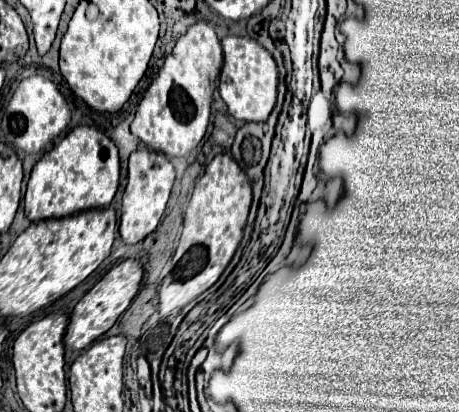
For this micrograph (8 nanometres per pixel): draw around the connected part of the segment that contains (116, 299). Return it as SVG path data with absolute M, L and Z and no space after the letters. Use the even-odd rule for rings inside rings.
M124 260L124 262L116 264L108 274L104 274L104 278L98 284L94 284L82 296L82 300L74 306L66 334L64 334L64 344L72 350L84 350L92 342L96 342L104 332L108 332L112 328L112 324L120 318L120 314L130 306L132 298L138 292L142 276L144 276L144 270L138 260Z

